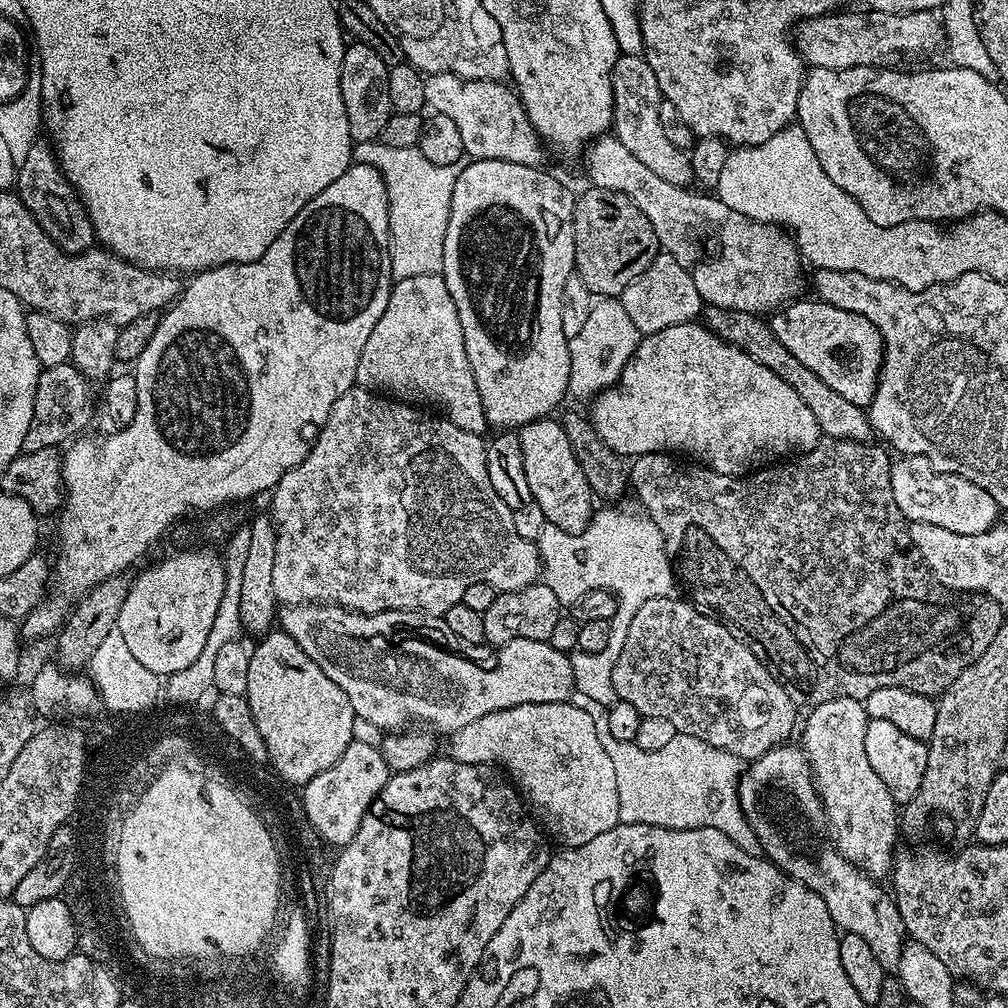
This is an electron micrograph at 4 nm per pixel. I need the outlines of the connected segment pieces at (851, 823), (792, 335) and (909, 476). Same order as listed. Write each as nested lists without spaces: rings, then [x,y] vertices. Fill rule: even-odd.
[[[839,696],[827,700],[807,713],[808,721],[803,721],[804,741],[802,747],[808,756],[808,764],[812,768],[812,778],[816,781],[816,792],[824,804],[824,813],[828,819],[828,831],[832,843],[856,868],[861,868],[867,876],[873,878],[887,877],[892,871],[892,858],[897,851],[896,828],[898,832],[898,805],[896,799],[886,790],[886,782],[874,774],[874,766],[870,766],[870,758],[866,758],[866,726],[868,711],[863,703],[849,696]]]
[[[797,298],[771,317],[770,323],[778,342],[802,362],[830,390],[838,390],[846,402],[867,406],[876,393],[876,382],[880,378],[880,368],[884,365],[884,339],[873,324],[861,315],[838,310],[819,298],[804,300]]]
[[[901,455],[893,459],[890,490],[894,490],[894,502],[898,502],[898,510],[902,510],[905,520],[942,526],[942,530],[954,530],[954,534],[982,534],[1001,515],[1000,507],[982,486],[974,486],[974,482],[958,474],[939,472],[921,456]]]

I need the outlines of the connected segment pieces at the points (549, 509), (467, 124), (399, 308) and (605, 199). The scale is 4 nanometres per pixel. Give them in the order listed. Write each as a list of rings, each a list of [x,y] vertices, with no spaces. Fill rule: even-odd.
[[[545,418],[524,424],[518,430],[522,446],[522,467],[526,470],[526,483],[530,485],[532,503],[542,510],[547,523],[567,532],[580,532],[588,525],[594,511],[594,497],[588,488],[586,474],[570,450],[570,438],[556,418]]]
[[[437,72],[425,79],[425,102],[433,113],[446,115],[458,126],[464,151],[472,160],[501,160],[531,168],[543,165],[545,145],[529,122],[519,96],[507,83],[463,80],[449,72]]]
[[[418,274],[418,278],[402,278],[393,283],[386,310],[382,310],[378,326],[370,330],[362,358],[358,358],[356,384],[370,392],[387,394],[413,406],[427,406],[462,430],[483,433],[489,427],[482,410],[482,400],[478,398],[478,382],[474,382],[474,374],[466,358],[462,322],[458,318],[454,298],[450,298],[450,290],[446,290],[446,282],[440,274]]]
[[[590,188],[573,203],[572,229],[575,240],[575,273],[596,298],[618,298],[659,255],[654,226],[624,194]]]

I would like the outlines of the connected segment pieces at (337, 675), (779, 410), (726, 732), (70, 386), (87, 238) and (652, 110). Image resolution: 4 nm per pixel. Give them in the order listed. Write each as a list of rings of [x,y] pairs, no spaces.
[[[289,604],[281,607],[278,612],[278,628],[279,631],[290,634],[290,638],[294,638],[294,642],[298,642],[298,646],[302,646],[302,650],[306,650],[306,658],[310,658],[310,662],[315,662],[318,670],[322,670],[322,674],[326,674],[326,678],[330,678],[330,682],[334,682],[334,686],[338,686],[345,694],[348,695],[348,701],[352,709],[356,711],[357,717],[361,721],[364,720],[368,724],[373,724],[376,728],[386,728],[384,730],[404,730],[409,727],[411,720],[421,720],[421,725],[433,724],[440,732],[451,734],[462,730],[462,726],[470,726],[470,722],[478,722],[478,718],[482,718],[486,714],[494,714],[498,710],[506,710],[510,706],[518,706],[519,704],[533,704],[534,702],[565,702],[569,699],[568,695],[573,695],[576,683],[574,682],[574,674],[572,673],[572,662],[569,653],[554,650],[554,646],[546,640],[527,640],[526,638],[518,638],[514,642],[506,642],[499,646],[489,646],[487,643],[471,644],[470,642],[462,642],[462,638],[451,638],[443,627],[424,628],[420,632],[420,636],[412,636],[407,640],[402,633],[396,629],[396,620],[400,624],[404,624],[410,619],[407,611],[401,610],[395,615],[391,612],[352,612],[348,608],[339,608],[336,604]]]
[[[700,322],[670,326],[643,337],[616,383],[599,393],[591,404],[592,429],[622,458],[644,456],[647,452],[679,454],[727,476],[747,476],[769,461],[780,462],[809,452],[822,439],[806,402],[774,370],[766,370],[750,354],[730,346]]]
[[[675,595],[650,598],[650,602],[642,602],[642,606],[638,606],[634,618],[626,621],[626,642],[622,646],[622,654],[618,654],[618,658],[614,660],[614,670],[612,671],[617,700],[630,702],[630,706],[634,706],[634,710],[638,710],[641,717],[666,718],[666,722],[670,722],[670,726],[674,726],[679,735],[698,738],[718,750],[726,750],[730,754],[734,754],[742,762],[756,760],[770,749],[785,743],[791,737],[788,735],[795,728],[797,731],[798,728],[798,720],[796,724],[798,708],[792,703],[790,694],[786,694],[786,690],[773,676],[772,671],[765,666],[764,661],[759,660],[738,638],[734,638],[734,634],[730,634],[730,630],[715,615],[701,610],[695,603],[689,602],[687,599],[685,599],[686,601],[676,599]]]
[[[70,362],[43,369],[34,394],[34,418],[30,418],[30,430],[26,430],[24,451],[59,449],[77,439],[92,420],[92,388],[90,381]]]
[[[37,139],[34,146],[16,170],[15,195],[32,212],[32,217],[46,230],[46,234],[66,254],[77,256],[87,252],[97,243],[96,231],[90,222],[90,214],[86,214],[80,195],[72,188],[72,183],[64,177],[60,162],[56,158],[53,145],[47,139]]]
[[[620,55],[614,62],[612,71],[612,89],[614,90],[614,114],[612,128],[616,139],[644,163],[658,178],[665,182],[674,182],[685,186],[693,183],[692,157],[685,149],[674,146],[662,131],[662,122],[658,122],[661,94],[658,78],[654,78],[654,70],[644,61],[643,55]]]

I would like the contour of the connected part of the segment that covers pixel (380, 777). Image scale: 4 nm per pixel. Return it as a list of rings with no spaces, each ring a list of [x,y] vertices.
[[[360,738],[353,739],[352,744],[346,746],[342,758],[338,758],[330,770],[322,770],[322,774],[310,778],[310,782],[302,789],[305,814],[311,831],[316,831],[328,844],[349,844],[354,834],[358,834],[358,826],[362,826],[366,810],[382,786],[386,786],[389,775],[390,769],[381,749],[375,743],[372,745]]]

